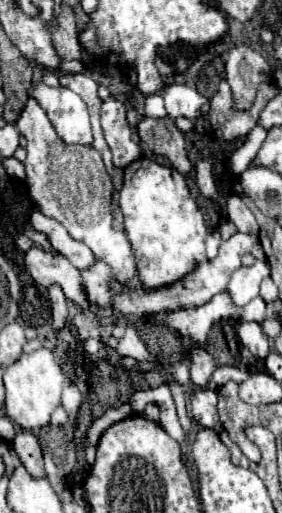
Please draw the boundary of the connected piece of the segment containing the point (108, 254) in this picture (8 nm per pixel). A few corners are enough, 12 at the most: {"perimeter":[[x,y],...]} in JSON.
{"perimeter":[[30,98],[26,186],[122,284],[136,274],[112,228],[112,180],[92,146],[64,144]]}

